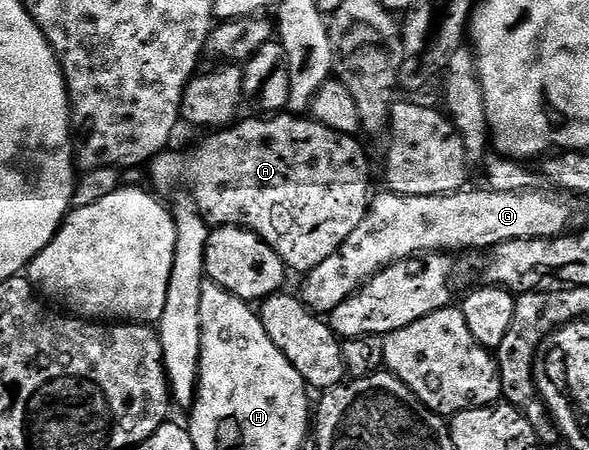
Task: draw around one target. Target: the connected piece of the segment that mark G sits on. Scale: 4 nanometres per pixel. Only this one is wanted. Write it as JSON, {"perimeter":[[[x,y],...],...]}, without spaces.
{"perimeter":[[[462,188],[439,196],[407,196],[374,193],[369,211],[359,220],[359,228],[343,240],[334,254],[319,268],[304,275],[299,297],[314,314],[328,316],[343,300],[357,293],[380,270],[394,262],[405,262],[426,252],[485,250],[502,246],[507,240],[559,238],[570,229],[573,214],[561,198],[541,190],[469,190]]]}

